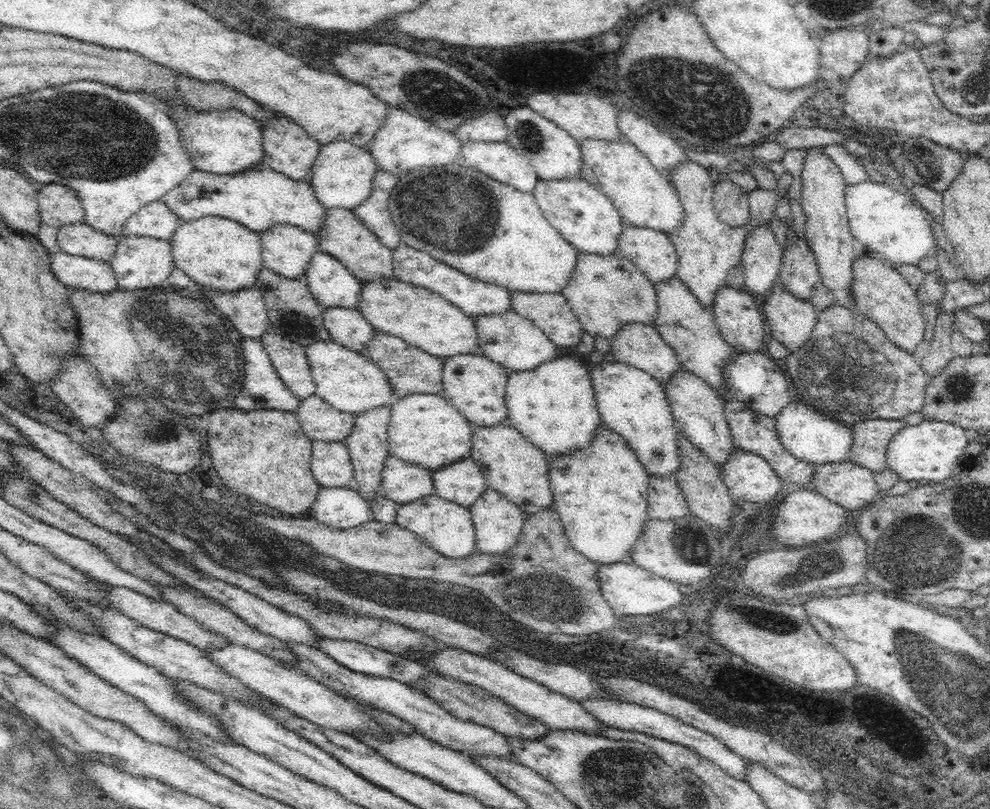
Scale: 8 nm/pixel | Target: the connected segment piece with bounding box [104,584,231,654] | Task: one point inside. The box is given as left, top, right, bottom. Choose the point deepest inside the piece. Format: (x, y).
(158, 616)

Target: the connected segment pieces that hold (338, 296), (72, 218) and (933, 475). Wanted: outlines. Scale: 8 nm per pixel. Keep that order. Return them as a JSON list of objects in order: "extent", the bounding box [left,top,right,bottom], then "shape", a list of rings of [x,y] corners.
[{"extent":[303,250,362,308],"shape":[[[317,250],[303,279],[323,308],[357,308],[362,281],[336,257]]]},{"extent":[37,184,84,228],"shape":[[[63,184],[37,185],[38,210],[41,222],[54,228],[84,223],[84,207],[77,192]]]},{"extent":[887,419,969,484],"shape":[[[924,419],[922,423],[906,426],[892,438],[888,444],[887,460],[889,468],[894,469],[900,480],[919,480],[926,483],[930,480],[934,484],[954,476],[957,463],[965,457],[964,448],[968,446],[969,438],[966,437],[965,428],[948,421]]]}]

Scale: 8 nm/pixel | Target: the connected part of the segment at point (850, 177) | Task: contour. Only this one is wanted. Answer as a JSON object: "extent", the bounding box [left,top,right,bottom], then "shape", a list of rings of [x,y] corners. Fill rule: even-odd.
{"extent":[821,145,870,186],"shape":[[[843,145],[822,147],[821,154],[825,154],[839,168],[846,186],[854,186],[860,182],[870,182],[870,175],[858,157],[846,150]]]}

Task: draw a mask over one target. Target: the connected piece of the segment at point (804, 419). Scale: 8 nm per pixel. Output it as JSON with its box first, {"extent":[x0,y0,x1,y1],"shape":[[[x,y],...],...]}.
{"extent":[774,399,854,466],"shape":[[[797,399],[792,400],[774,419],[776,419],[780,441],[799,460],[815,466],[850,461],[850,450],[854,446],[854,433],[851,426],[840,423],[839,420],[828,417],[812,405]]]}

